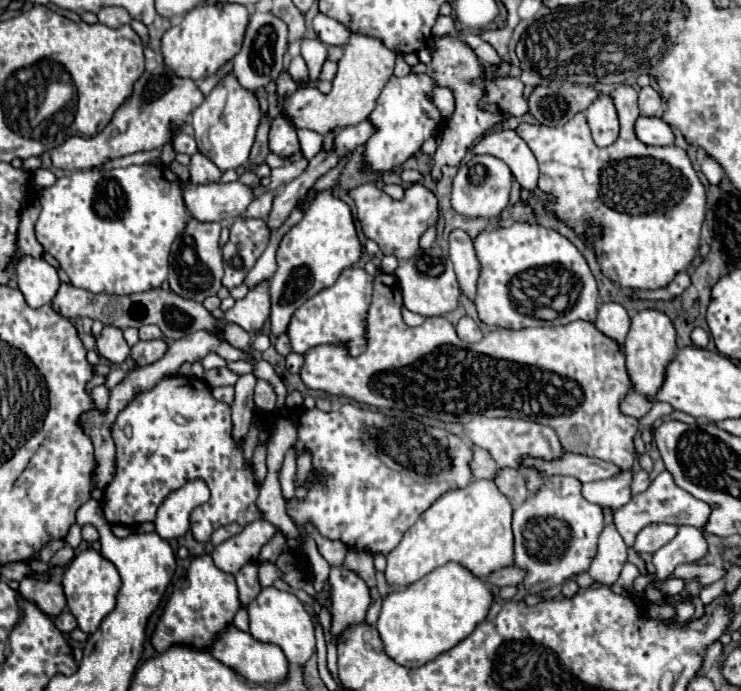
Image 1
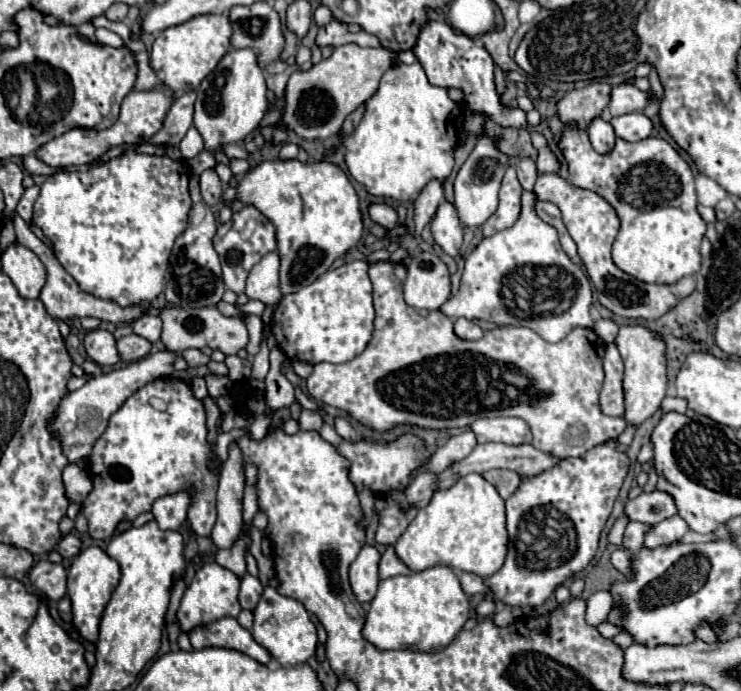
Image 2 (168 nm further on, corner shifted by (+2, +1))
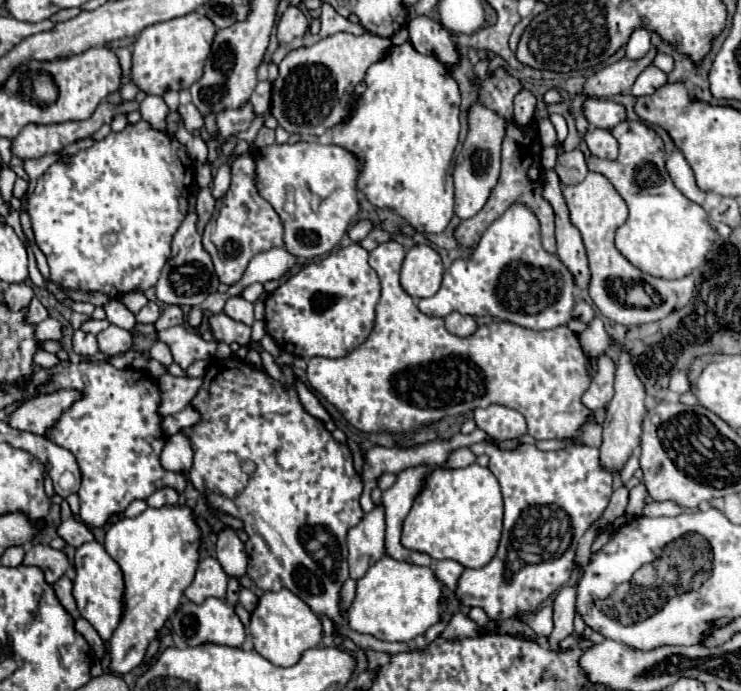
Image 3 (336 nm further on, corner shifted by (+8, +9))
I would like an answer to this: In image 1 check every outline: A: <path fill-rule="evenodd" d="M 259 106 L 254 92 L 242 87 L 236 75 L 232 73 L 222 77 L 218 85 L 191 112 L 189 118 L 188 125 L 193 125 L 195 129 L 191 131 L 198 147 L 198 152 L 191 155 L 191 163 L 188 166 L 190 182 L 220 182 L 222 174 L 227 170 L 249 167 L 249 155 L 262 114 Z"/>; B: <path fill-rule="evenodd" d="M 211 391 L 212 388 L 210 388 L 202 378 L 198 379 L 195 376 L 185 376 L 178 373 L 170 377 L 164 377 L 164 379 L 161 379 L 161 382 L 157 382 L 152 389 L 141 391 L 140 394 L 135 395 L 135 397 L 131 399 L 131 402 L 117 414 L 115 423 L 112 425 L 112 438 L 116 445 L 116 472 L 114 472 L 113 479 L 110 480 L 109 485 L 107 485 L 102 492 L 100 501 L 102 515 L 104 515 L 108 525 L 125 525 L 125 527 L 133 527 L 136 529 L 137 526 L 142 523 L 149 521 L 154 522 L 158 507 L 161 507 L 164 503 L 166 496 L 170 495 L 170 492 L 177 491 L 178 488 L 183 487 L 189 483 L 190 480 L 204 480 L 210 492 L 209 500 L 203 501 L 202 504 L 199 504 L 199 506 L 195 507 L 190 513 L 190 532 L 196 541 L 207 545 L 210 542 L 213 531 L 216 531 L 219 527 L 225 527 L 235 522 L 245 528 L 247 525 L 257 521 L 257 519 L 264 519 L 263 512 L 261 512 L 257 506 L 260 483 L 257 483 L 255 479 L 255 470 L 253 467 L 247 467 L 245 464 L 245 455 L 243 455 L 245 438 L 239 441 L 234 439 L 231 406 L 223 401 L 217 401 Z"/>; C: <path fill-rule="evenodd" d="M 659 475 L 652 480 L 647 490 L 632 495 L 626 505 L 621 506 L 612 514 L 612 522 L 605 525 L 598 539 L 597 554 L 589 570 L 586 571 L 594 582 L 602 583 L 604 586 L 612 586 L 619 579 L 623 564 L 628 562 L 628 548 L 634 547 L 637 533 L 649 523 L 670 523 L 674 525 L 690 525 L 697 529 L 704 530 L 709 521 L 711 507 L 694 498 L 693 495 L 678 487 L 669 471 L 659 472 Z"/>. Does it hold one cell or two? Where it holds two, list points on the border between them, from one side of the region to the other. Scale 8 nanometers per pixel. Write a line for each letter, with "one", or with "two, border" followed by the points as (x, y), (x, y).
A: two, border (198, 152), (202, 152), (222, 173)
B: one
C: two, border (611, 522), (624, 544), (628, 547)

